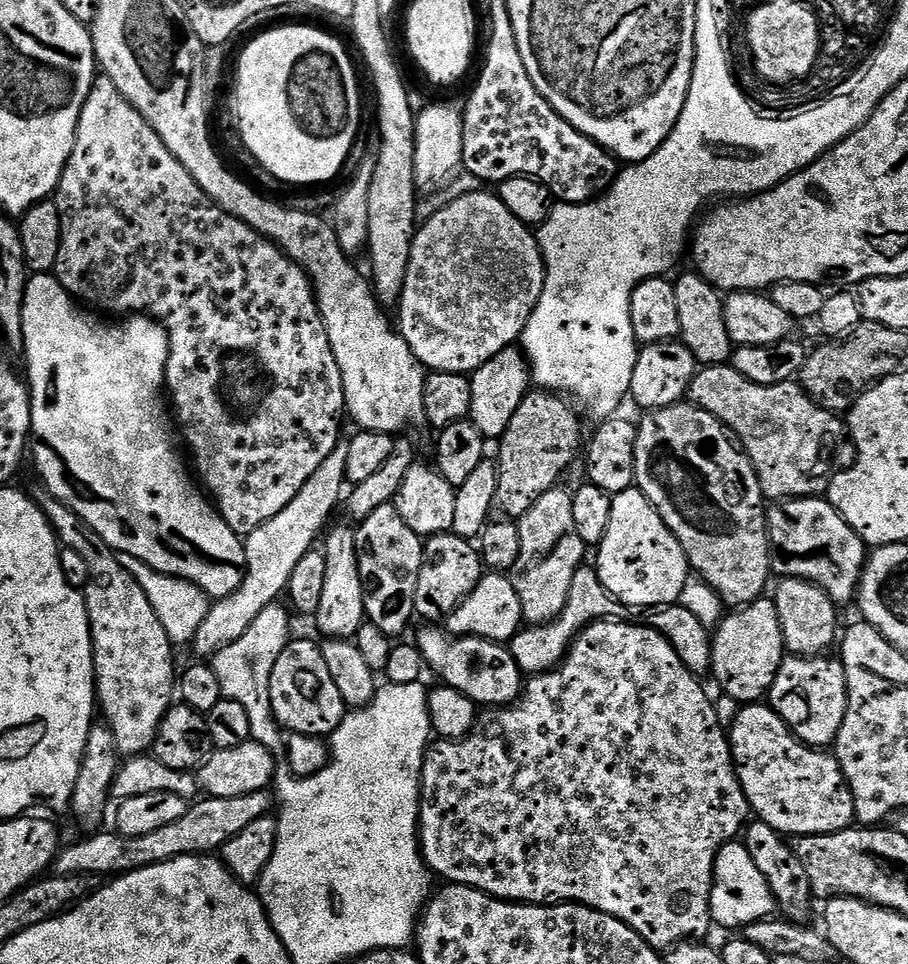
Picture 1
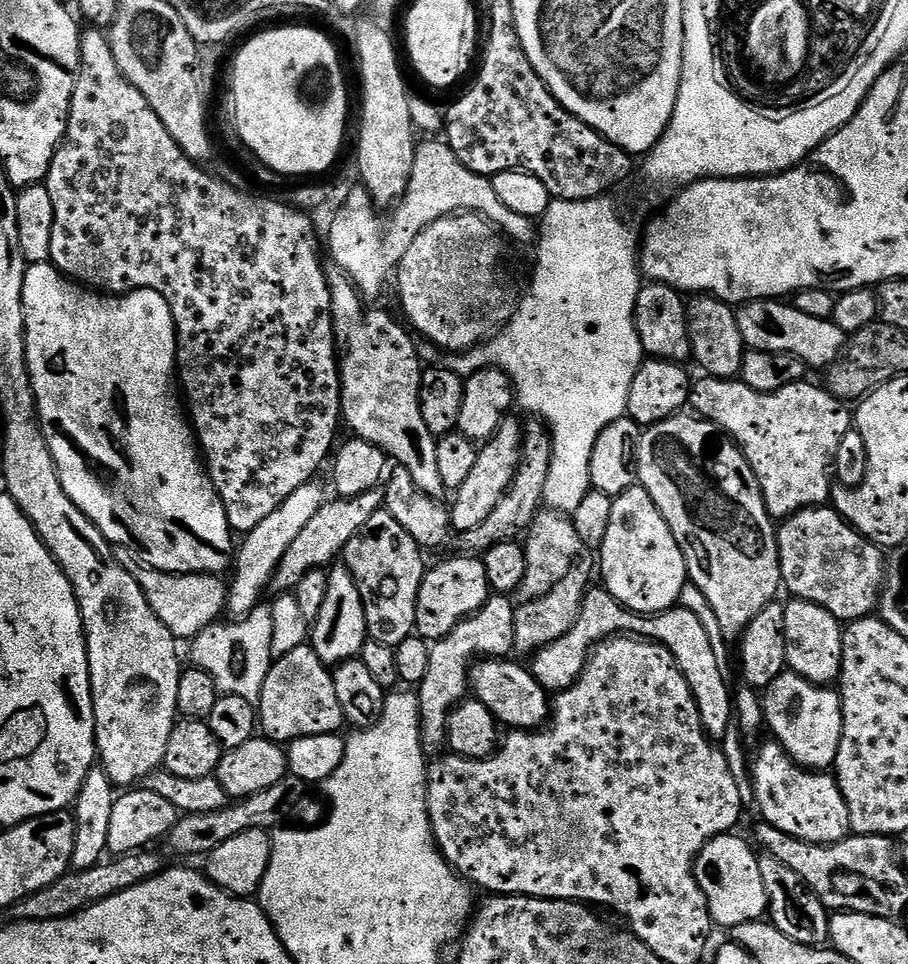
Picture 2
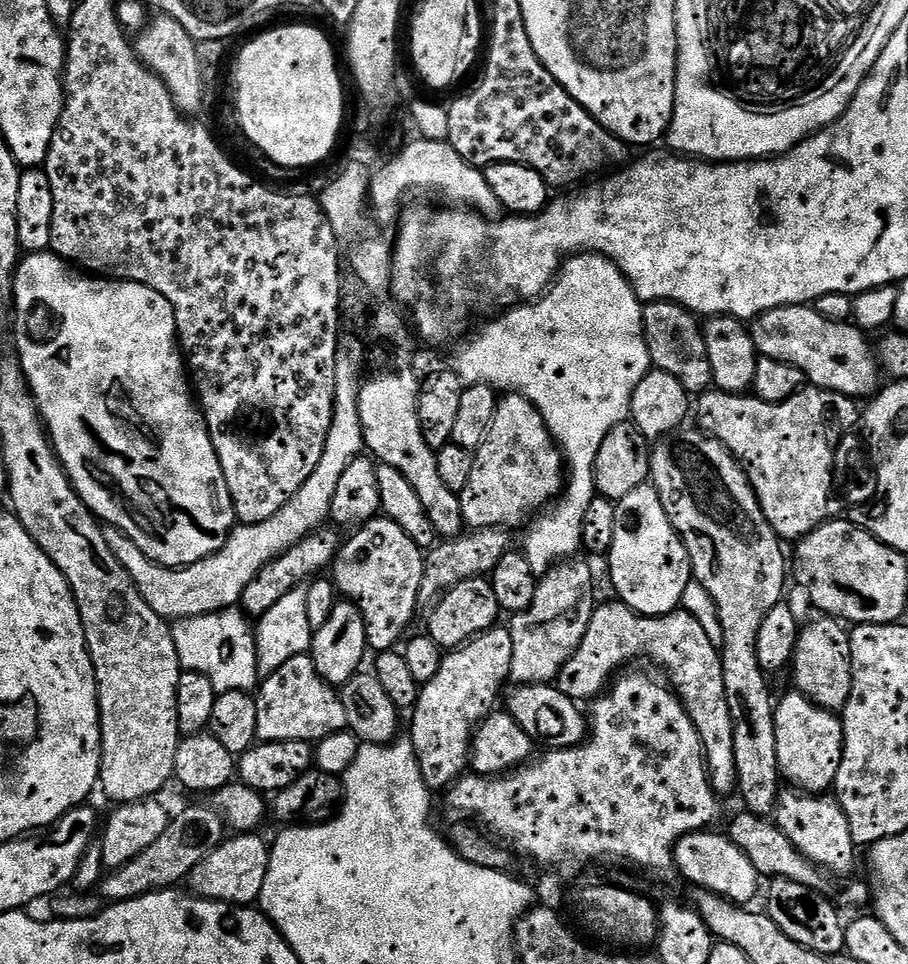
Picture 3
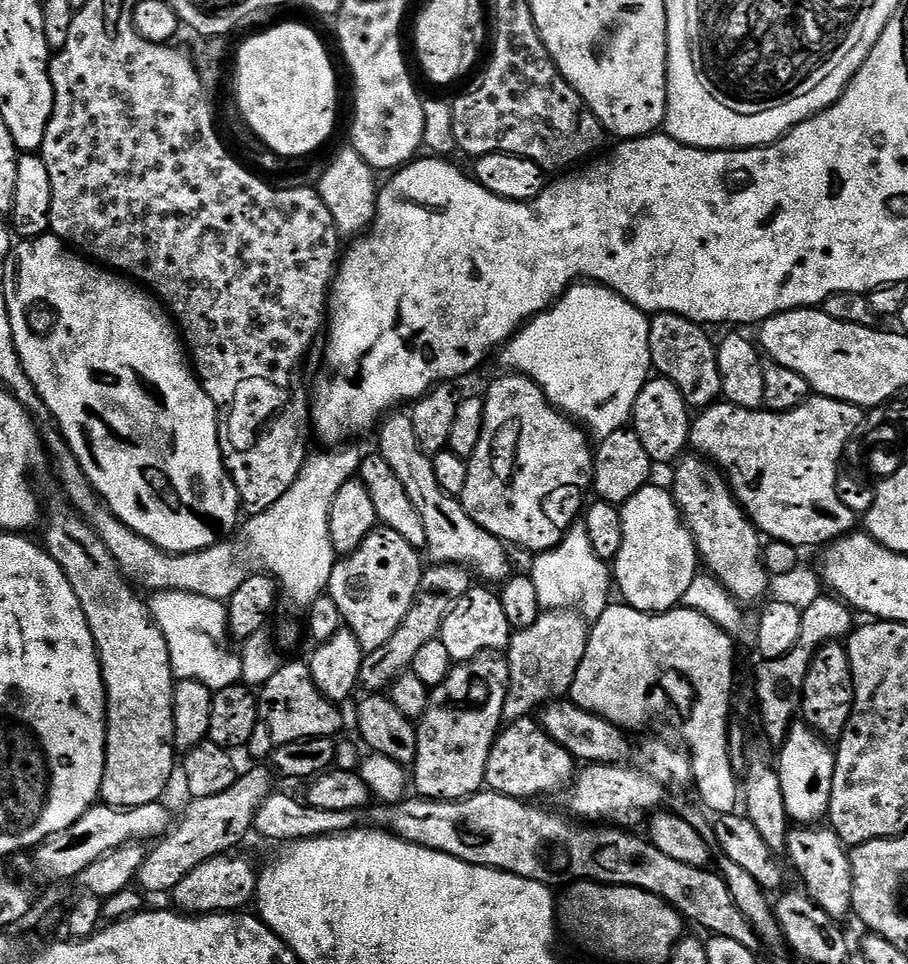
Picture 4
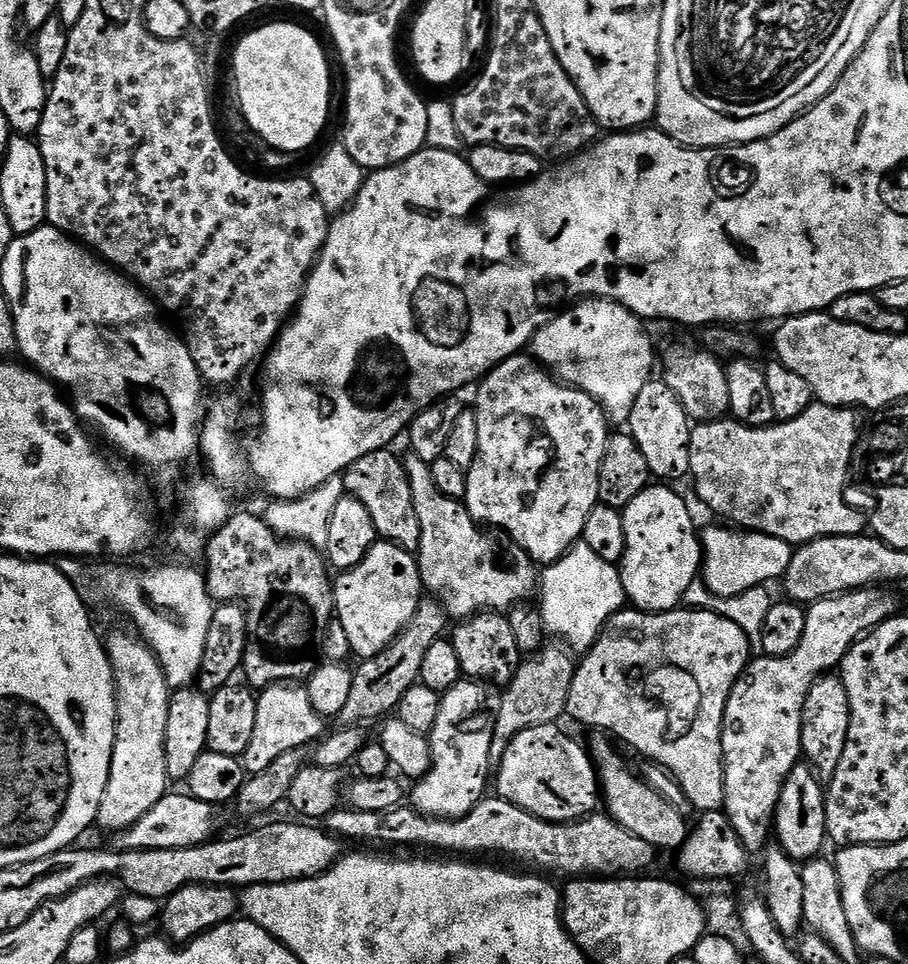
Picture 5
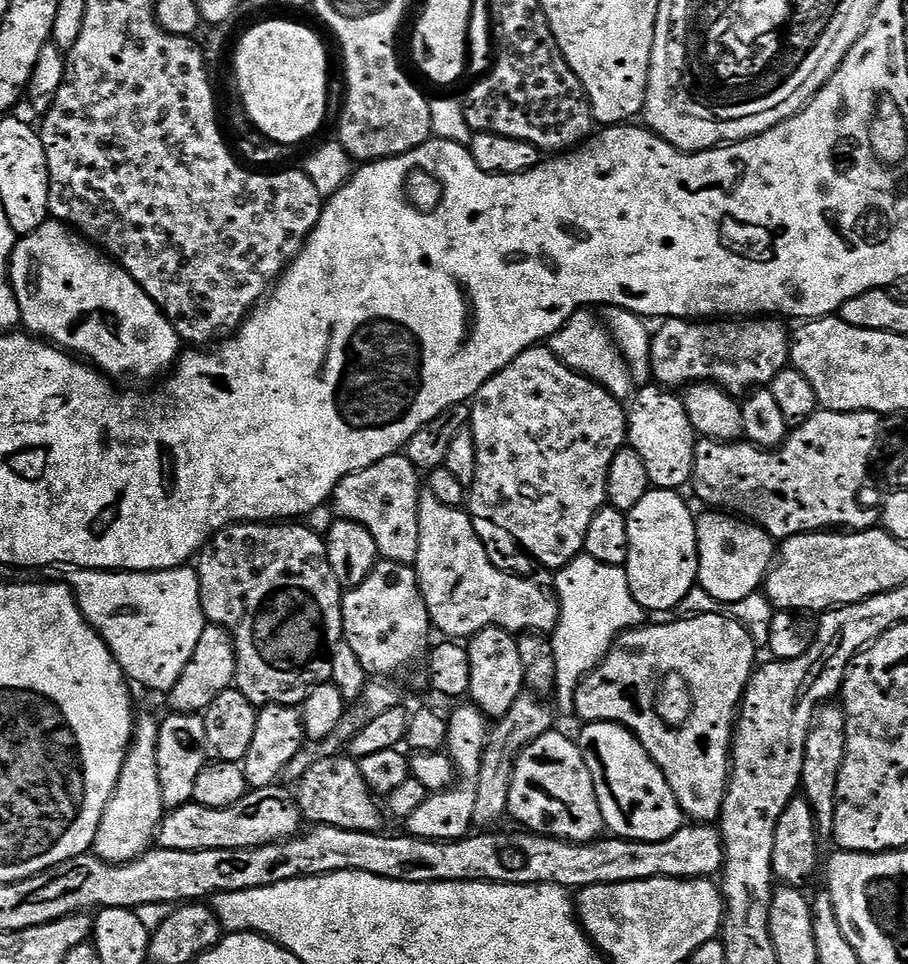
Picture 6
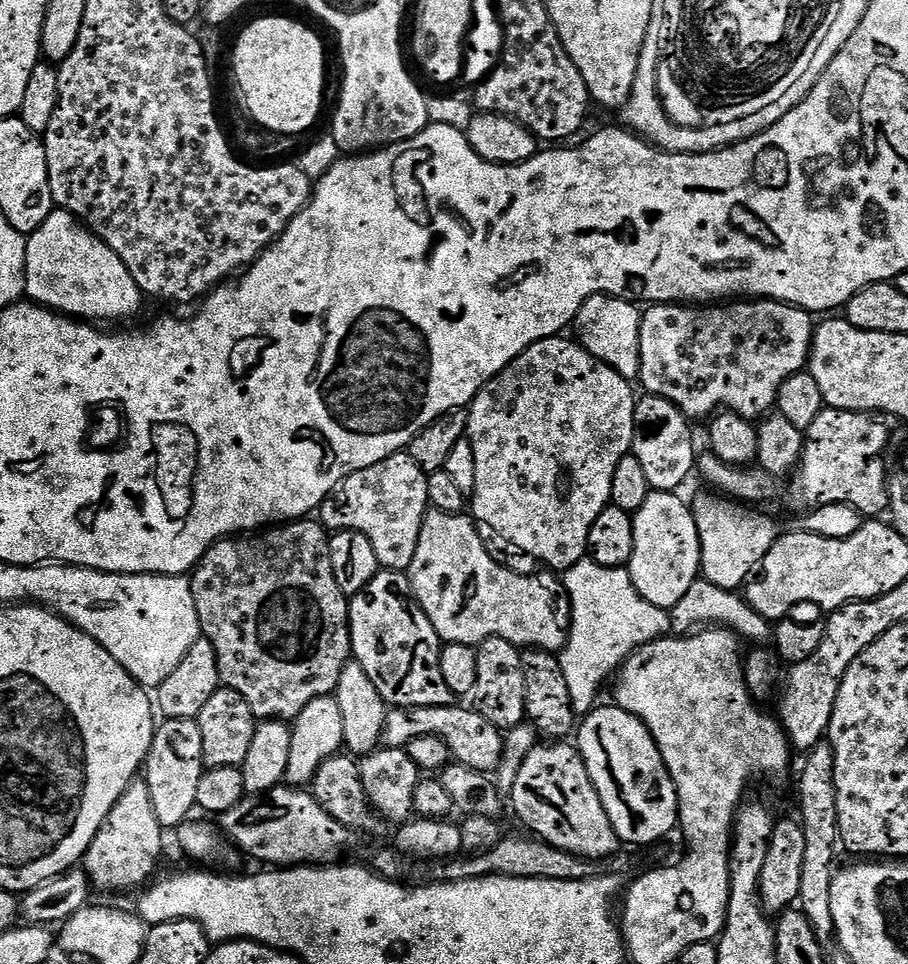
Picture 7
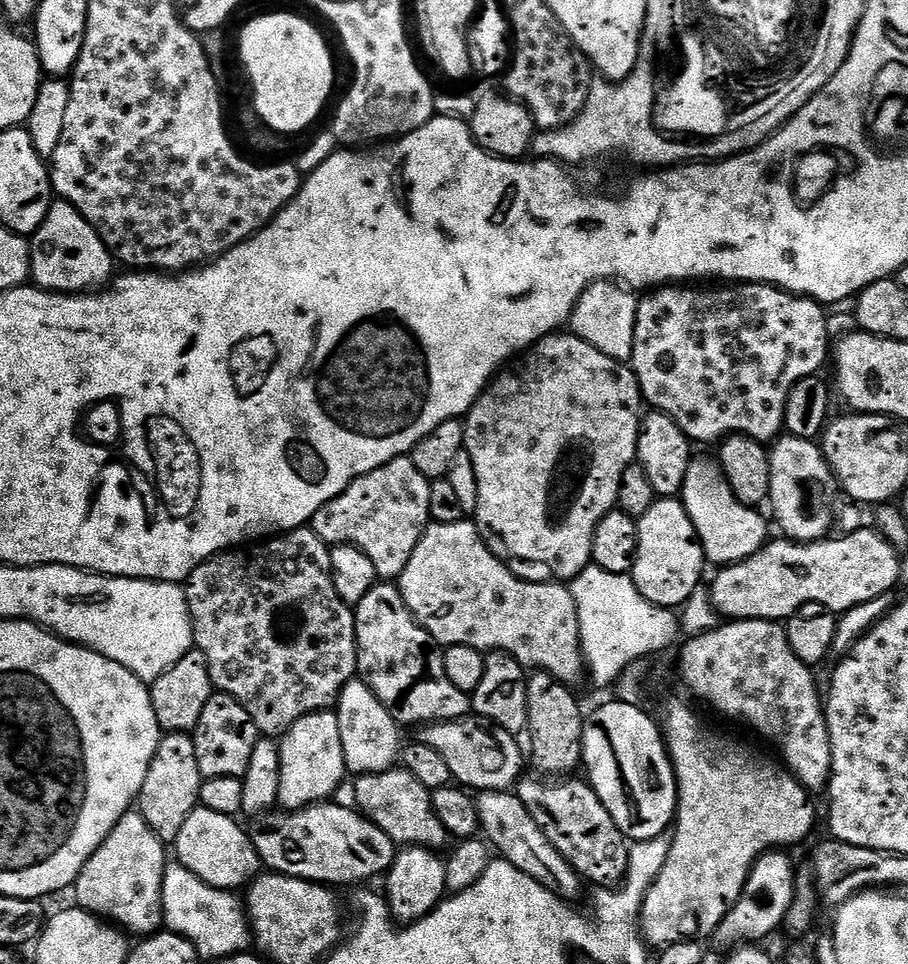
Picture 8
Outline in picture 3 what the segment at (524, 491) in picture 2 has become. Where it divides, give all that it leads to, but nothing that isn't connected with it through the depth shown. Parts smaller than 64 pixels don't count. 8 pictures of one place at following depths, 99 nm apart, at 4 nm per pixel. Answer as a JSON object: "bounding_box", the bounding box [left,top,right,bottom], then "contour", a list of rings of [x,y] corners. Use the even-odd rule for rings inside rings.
{"bounding_box":[418,528,513,609],"contour":[[[478,528],[441,539],[427,549],[422,566],[422,586],[418,590],[419,607],[431,609],[451,588],[462,582],[491,577],[494,566],[498,566],[498,562],[502,562],[504,555],[513,547],[512,536],[507,528]]]}

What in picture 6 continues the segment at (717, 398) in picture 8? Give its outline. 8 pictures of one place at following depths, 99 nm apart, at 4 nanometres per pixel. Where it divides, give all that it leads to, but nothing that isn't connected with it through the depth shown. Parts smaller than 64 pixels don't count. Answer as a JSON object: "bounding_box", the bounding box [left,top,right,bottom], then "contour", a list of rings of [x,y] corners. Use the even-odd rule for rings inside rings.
{"bounding_box":[651,318,790,394],"contour":[[[712,318],[707,322],[665,319],[661,324],[657,332],[651,333],[652,380],[669,390],[711,382],[729,394],[744,394],[771,385],[772,379],[790,364],[790,332],[776,318]]]}

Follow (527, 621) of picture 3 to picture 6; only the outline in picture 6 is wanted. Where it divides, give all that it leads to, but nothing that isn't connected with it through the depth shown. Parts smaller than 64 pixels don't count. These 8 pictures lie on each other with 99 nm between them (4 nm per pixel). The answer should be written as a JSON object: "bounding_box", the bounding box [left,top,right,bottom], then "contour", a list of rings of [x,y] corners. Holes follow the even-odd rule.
{"bounding_box":[474,694,553,826],"contour":[[[525,694],[506,710],[506,714],[499,717],[491,725],[488,734],[488,743],[482,754],[482,770],[478,770],[478,799],[474,802],[474,825],[496,826],[500,819],[505,819],[510,798],[510,782],[514,776],[516,759],[542,734],[553,731],[553,709],[543,704],[541,697],[536,694]],[[552,711],[552,712],[551,712]]]}

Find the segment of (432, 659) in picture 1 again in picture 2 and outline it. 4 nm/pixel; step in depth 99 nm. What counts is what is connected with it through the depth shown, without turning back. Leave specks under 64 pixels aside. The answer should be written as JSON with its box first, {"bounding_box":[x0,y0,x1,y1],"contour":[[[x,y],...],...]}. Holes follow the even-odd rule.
{"bounding_box":[470,657,552,730],"contour":[[[487,657],[477,660],[470,673],[470,692],[494,714],[501,725],[512,730],[538,730],[552,716],[552,700],[547,689],[541,687],[525,665],[522,667],[508,658]]]}

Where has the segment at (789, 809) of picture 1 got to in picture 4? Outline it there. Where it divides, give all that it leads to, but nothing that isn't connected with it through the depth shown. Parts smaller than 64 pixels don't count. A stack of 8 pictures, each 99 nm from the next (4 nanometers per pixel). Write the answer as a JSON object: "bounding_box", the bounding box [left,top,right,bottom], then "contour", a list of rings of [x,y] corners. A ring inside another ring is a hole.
{"bounding_box":[786,826,854,922],"contour":[[[796,826],[788,833],[786,860],[796,867],[803,891],[830,918],[844,922],[852,912],[854,902],[854,874],[849,845],[844,844],[831,826]]]}

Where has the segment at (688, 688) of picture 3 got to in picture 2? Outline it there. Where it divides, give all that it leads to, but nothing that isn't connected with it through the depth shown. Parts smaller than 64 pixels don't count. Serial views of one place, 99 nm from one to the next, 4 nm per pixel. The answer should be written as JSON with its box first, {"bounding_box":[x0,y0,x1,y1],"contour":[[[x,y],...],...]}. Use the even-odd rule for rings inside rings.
{"bounding_box":[530,586,734,738],"contour":[[[603,586],[589,587],[584,594],[583,606],[574,626],[558,640],[552,642],[536,655],[531,657],[530,671],[534,679],[549,693],[564,692],[576,683],[588,664],[588,657],[592,655],[597,644],[602,640],[621,634],[631,634],[636,638],[647,638],[663,642],[680,663],[682,674],[691,686],[704,723],[704,731],[713,738],[724,736],[728,727],[734,724],[734,696],[728,692],[728,680],[724,677],[725,669],[714,658],[714,650],[710,647],[710,638],[706,629],[690,610],[682,607],[668,609],[659,614],[641,614],[631,612],[630,609],[617,602]]]}

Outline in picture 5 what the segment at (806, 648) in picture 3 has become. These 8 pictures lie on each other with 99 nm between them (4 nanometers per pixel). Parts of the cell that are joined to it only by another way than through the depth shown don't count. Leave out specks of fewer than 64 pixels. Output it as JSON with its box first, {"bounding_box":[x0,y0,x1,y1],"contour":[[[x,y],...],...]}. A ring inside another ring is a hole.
{"bounding_box":[802,674,850,782],"contour":[[[825,674],[819,676],[810,686],[810,694],[806,694],[806,706],[802,706],[802,746],[803,759],[817,778],[827,782],[834,778],[834,770],[838,770],[838,762],[842,762],[842,753],[846,751],[846,734],[850,734],[850,694],[846,694],[846,686],[839,675]]]}

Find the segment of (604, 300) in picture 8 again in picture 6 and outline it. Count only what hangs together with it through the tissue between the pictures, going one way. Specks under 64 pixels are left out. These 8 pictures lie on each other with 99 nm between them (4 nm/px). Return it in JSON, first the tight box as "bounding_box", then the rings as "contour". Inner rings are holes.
{"bounding_box":[550,307,652,398],"contour":[[[605,307],[603,309],[603,312],[604,312],[604,320],[606,322],[606,326],[610,330],[617,346],[620,348],[623,356],[626,358],[626,360],[627,360],[627,362],[630,366],[630,373],[628,373],[628,364],[627,364],[627,362],[624,361],[622,357],[620,357],[619,350],[616,349],[614,345],[612,345],[612,340],[611,340],[610,337],[608,337],[607,330],[604,329],[602,325],[598,324],[592,317],[584,316],[584,315],[588,315],[588,314],[577,314],[577,315],[574,315],[571,318],[569,318],[568,323],[565,324],[564,327],[561,328],[560,331],[557,332],[555,336],[551,337],[550,347],[551,347],[552,352],[554,353],[554,355],[557,356],[557,358],[559,358],[559,360],[561,360],[562,363],[565,364],[565,366],[567,366],[568,368],[572,368],[576,372],[580,373],[580,375],[588,377],[588,379],[590,379],[590,380],[596,381],[596,383],[602,385],[602,387],[604,387],[604,389],[606,389],[607,392],[609,392],[610,394],[614,394],[615,396],[617,396],[617,398],[624,398],[624,395],[626,395],[625,397],[627,397],[629,395],[629,393],[631,393],[633,391],[632,380],[636,384],[635,387],[638,387],[638,388],[649,387],[651,385],[651,382],[652,382],[651,333],[650,333],[649,328],[647,329],[646,326],[645,326],[645,324],[647,324],[647,323],[641,317],[638,317],[638,316],[634,315],[633,312],[627,311],[624,308]]]}

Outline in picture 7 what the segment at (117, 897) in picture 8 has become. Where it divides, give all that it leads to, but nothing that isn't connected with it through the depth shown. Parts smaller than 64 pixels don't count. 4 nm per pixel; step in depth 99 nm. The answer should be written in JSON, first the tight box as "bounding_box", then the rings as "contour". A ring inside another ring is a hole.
{"bounding_box":[82,779,165,892],"contour":[[[143,779],[133,780],[118,798],[114,810],[110,810],[106,822],[102,822],[94,842],[90,842],[88,853],[84,855],[82,870],[88,875],[91,887],[109,888],[112,892],[143,889],[153,879],[152,871],[164,848],[164,836],[165,829],[161,828],[154,815],[154,806],[150,803],[150,790]]]}

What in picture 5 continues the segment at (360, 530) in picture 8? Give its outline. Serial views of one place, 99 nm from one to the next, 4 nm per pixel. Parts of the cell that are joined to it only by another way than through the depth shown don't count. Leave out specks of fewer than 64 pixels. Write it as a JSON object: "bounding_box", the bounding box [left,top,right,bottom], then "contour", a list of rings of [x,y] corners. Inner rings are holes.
{"bounding_box":[342,450,420,553],"contour":[[[381,450],[371,452],[368,456],[363,456],[358,462],[354,462],[348,471],[342,476],[344,487],[358,502],[366,508],[370,518],[374,518],[377,537],[383,538],[389,544],[397,544],[399,548],[415,553],[420,546],[420,523],[418,514],[414,508],[414,494],[410,490],[408,475],[404,469],[404,460],[396,457],[392,450]]]}

